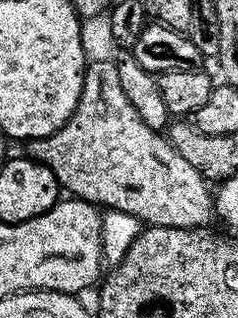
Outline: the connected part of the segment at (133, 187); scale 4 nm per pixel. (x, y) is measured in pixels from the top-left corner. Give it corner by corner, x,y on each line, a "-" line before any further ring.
92,60
88,64
87,70
83,72
81,99
77,99
73,115
69,115
67,122
53,131
53,135
26,142
25,153
32,161
49,167
60,186
66,192
67,189
71,192
68,194
72,198
87,201
90,205
107,211
136,217
144,226
202,229
210,226
210,221
213,221
213,193
208,182
197,171
193,171
193,167
189,167
189,163
185,163
181,155
177,155
162,132
149,127
149,123
145,123
141,115
137,115
137,107
129,103
125,90
121,87
121,78
117,75
114,60

